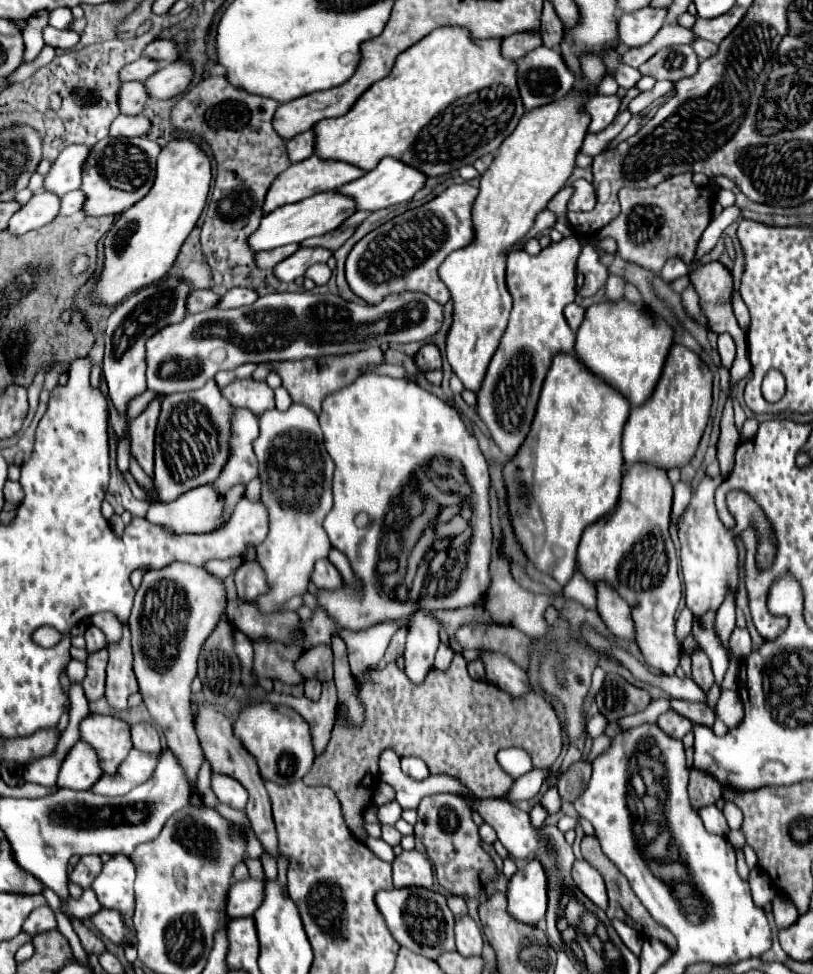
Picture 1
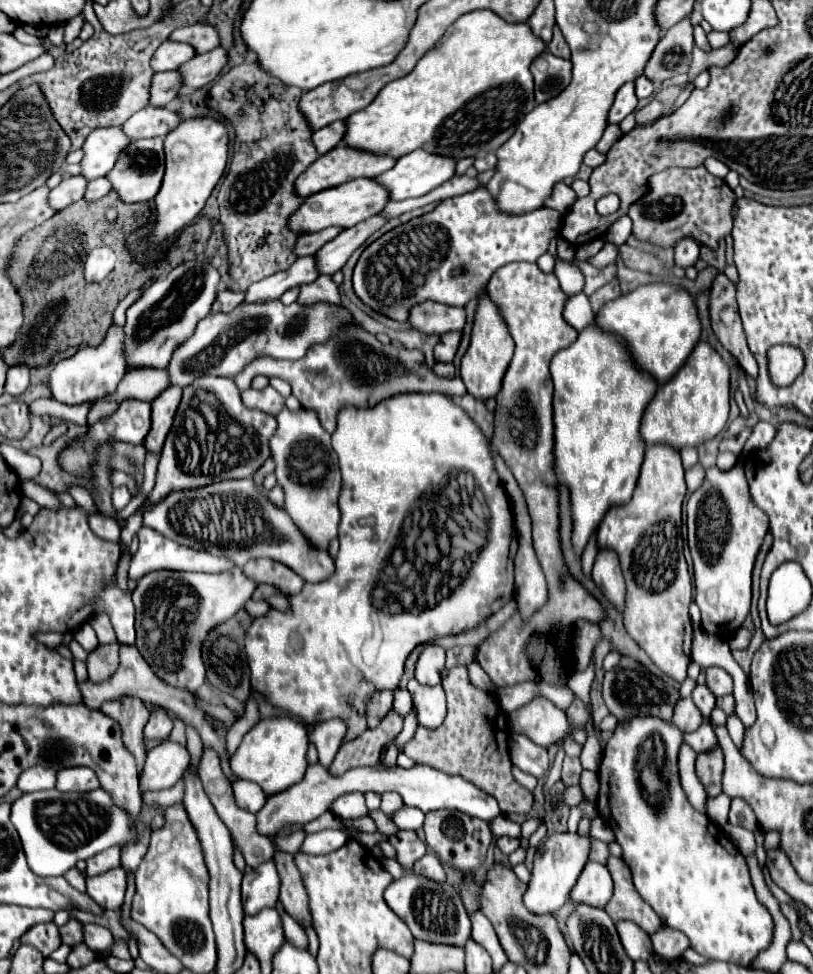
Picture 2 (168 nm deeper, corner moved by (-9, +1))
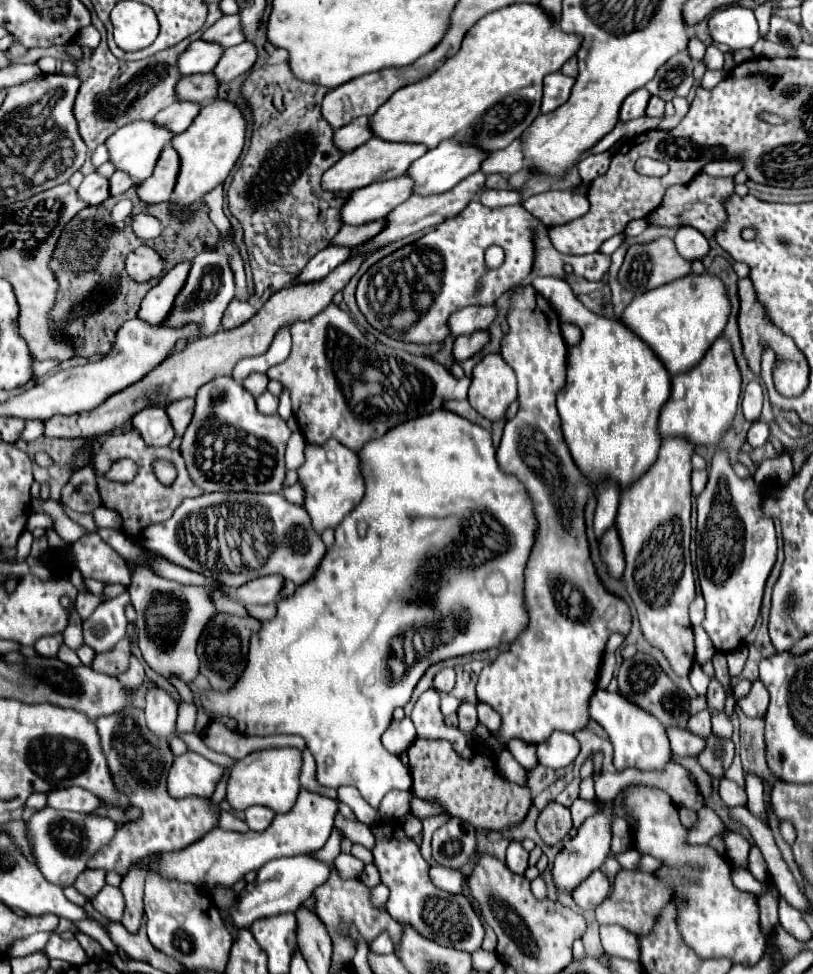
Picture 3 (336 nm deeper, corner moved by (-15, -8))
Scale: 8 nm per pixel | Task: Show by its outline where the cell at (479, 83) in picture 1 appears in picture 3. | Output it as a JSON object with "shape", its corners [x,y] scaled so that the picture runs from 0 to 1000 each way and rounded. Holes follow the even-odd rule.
{"shape":[[[635,3],[617,7],[613,11],[593,17],[571,38],[568,50],[554,59],[536,75],[529,79],[490,91],[455,122],[462,141],[487,147],[519,147],[526,153],[541,149],[546,143],[563,143],[568,147],[583,147],[595,155],[610,155],[627,149],[640,141],[652,126],[662,120],[667,104],[667,81],[677,75],[689,73],[689,69],[708,56],[716,38],[694,34],[686,20],[664,9],[664,5]]]}

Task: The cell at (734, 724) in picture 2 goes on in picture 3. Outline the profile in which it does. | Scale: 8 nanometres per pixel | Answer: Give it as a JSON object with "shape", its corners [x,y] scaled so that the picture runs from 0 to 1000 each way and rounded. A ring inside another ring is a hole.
{"shape":[[[930,796],[918,798],[918,814],[920,814],[920,833],[932,839],[940,847],[945,847],[942,841],[942,829],[940,829],[940,810],[937,804],[930,800]]]}

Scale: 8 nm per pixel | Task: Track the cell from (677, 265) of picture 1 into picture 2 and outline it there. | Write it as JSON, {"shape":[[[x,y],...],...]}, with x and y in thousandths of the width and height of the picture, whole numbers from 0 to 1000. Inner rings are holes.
{"shape":[[[851,244],[836,246],[829,255],[829,271],[834,275],[849,275],[856,271],[859,261],[861,261],[861,253]]]}

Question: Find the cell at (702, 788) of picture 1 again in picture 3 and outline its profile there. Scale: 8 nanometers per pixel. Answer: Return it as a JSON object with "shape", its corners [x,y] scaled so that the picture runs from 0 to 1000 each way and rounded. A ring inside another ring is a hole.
{"shape":[[[873,755],[868,759],[868,767],[859,775],[859,783],[873,798],[891,798],[891,792],[898,787],[903,777],[903,763],[898,759]]]}

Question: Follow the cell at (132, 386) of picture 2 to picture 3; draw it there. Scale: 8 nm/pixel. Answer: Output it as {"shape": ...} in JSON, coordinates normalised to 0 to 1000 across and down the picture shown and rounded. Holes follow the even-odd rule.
{"shape":[[[453,260],[433,262],[431,266],[426,266],[421,272],[416,272],[411,278],[406,278],[394,289],[362,291],[362,293],[354,293],[354,295],[339,299],[322,313],[322,317],[315,321],[315,325],[310,325],[310,330],[305,330],[290,338],[283,338],[283,340],[268,340],[258,346],[251,346],[251,350],[239,350],[236,354],[229,354],[226,360],[214,362],[212,367],[207,367],[207,371],[202,371],[202,375],[194,375],[192,379],[187,379],[187,383],[182,383],[170,393],[135,406],[125,416],[121,416],[113,422],[103,422],[103,424],[93,424],[93,426],[69,426],[69,428],[54,432],[54,447],[74,449],[74,451],[93,451],[93,449],[106,451],[113,447],[130,447],[130,445],[138,445],[140,440],[150,438],[155,432],[160,432],[170,422],[175,422],[180,418],[207,418],[212,412],[219,412],[226,408],[241,408],[241,401],[248,395],[253,395],[256,391],[261,391],[263,387],[285,385],[285,379],[295,369],[327,362],[344,336],[349,336],[349,334],[357,336],[367,328],[376,330],[376,328],[391,323],[396,317],[401,317],[408,311],[411,303],[428,293],[428,289],[443,276],[443,272],[448,270],[450,264],[453,264]]]}

